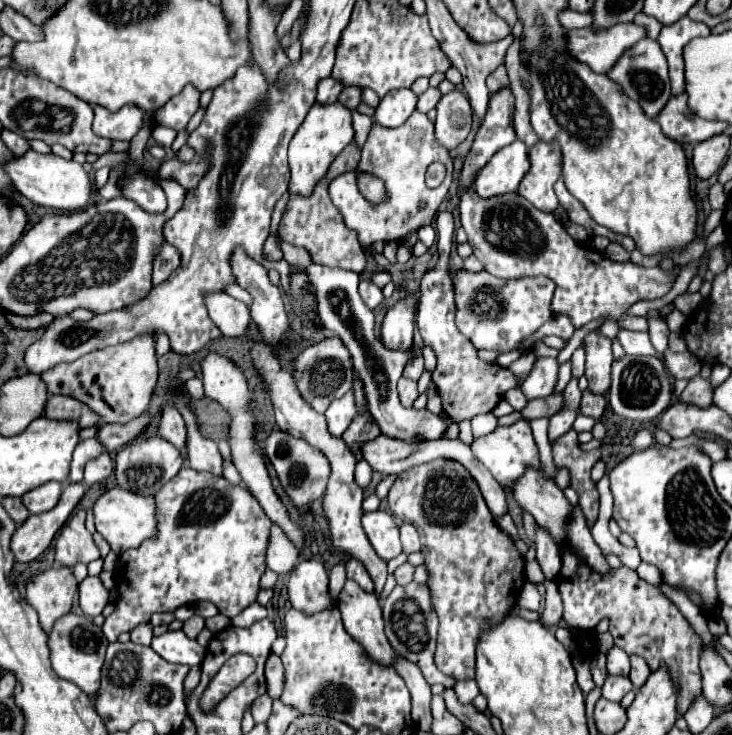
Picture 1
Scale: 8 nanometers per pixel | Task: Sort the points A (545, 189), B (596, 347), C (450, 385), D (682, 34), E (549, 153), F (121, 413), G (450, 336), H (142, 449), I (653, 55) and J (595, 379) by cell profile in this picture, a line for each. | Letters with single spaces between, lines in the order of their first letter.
A E
B J
C G
D
F
H
I

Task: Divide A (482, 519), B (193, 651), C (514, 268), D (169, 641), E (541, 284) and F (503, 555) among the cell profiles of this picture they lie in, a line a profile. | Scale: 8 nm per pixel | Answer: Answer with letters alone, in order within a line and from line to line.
A F
B D
C
E

